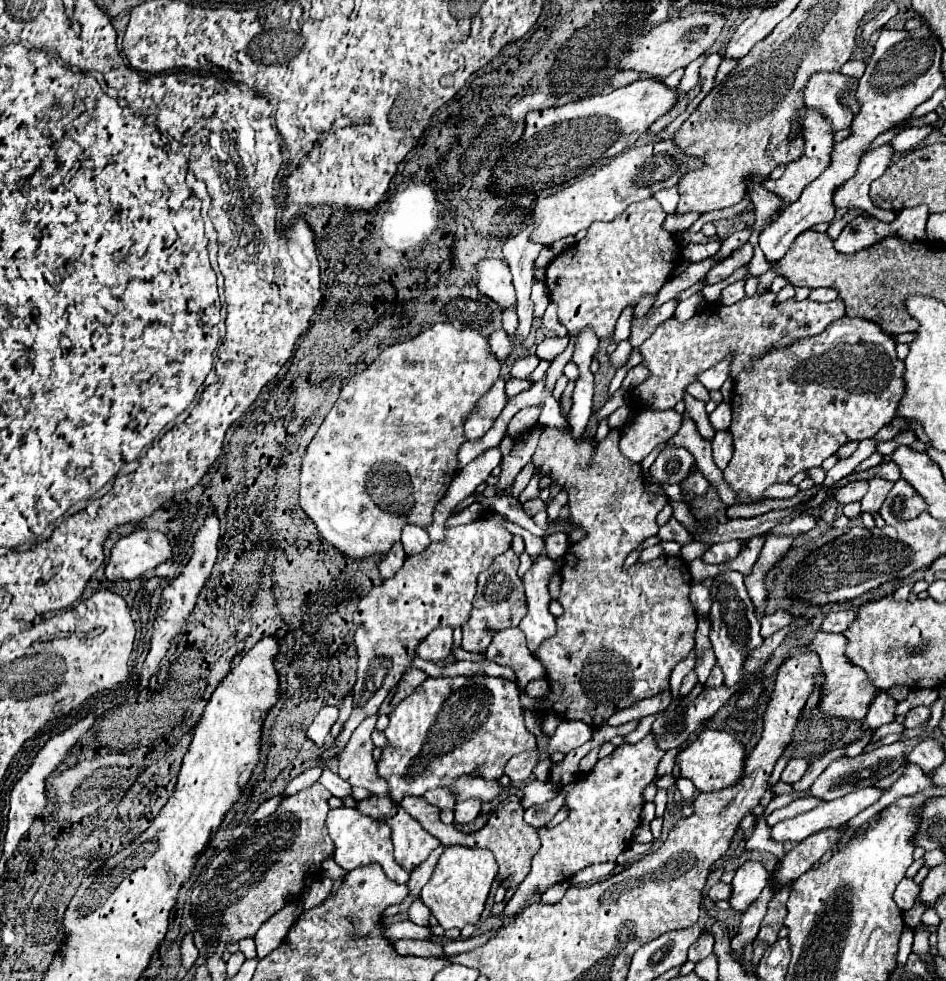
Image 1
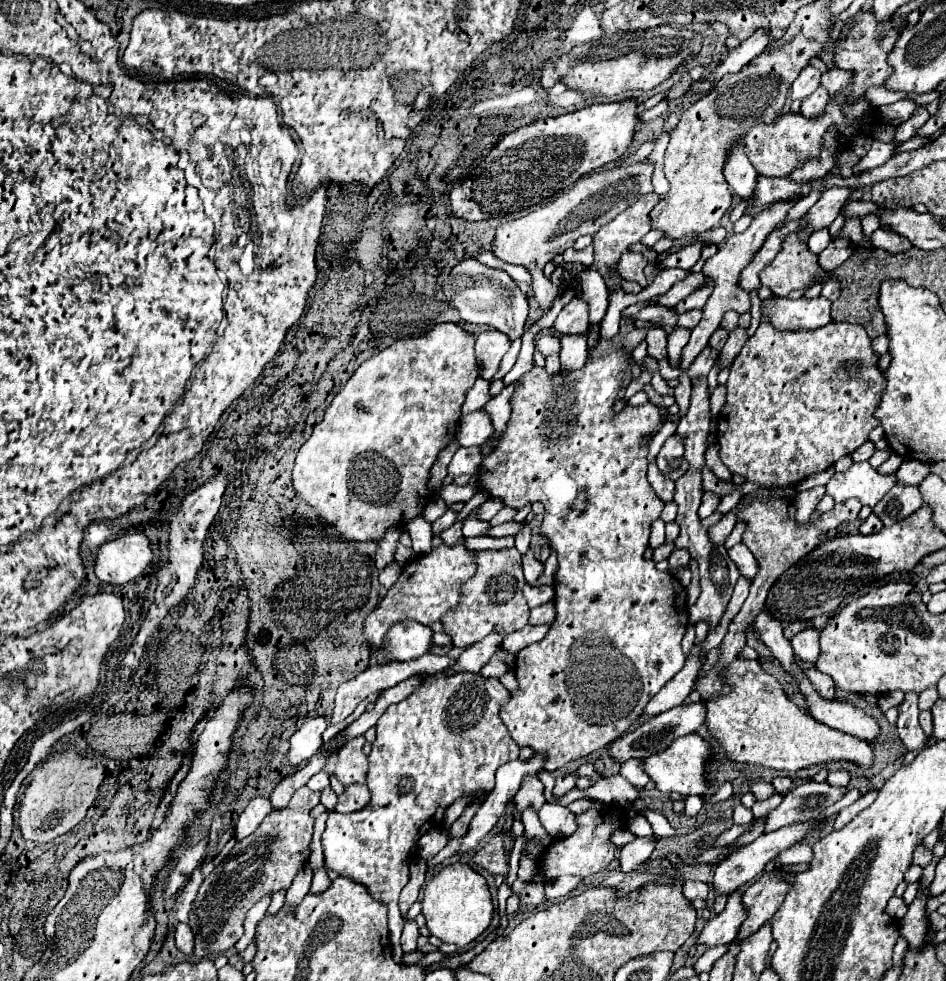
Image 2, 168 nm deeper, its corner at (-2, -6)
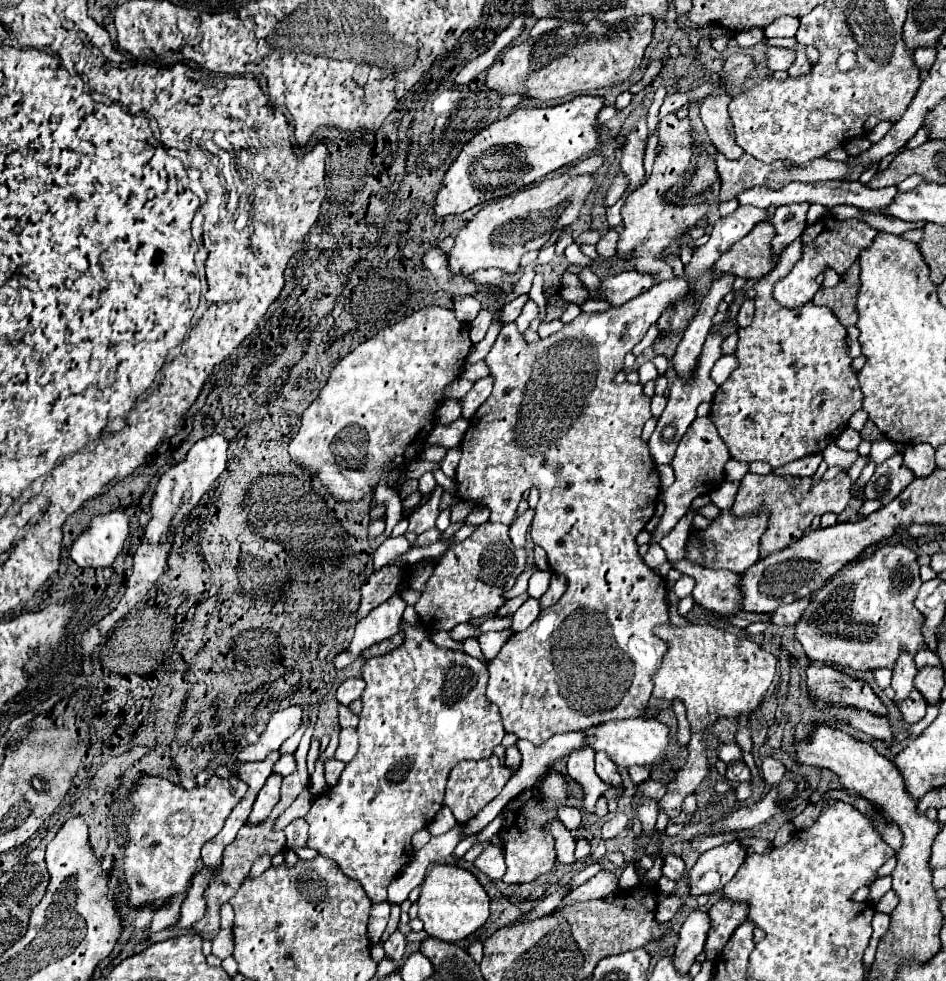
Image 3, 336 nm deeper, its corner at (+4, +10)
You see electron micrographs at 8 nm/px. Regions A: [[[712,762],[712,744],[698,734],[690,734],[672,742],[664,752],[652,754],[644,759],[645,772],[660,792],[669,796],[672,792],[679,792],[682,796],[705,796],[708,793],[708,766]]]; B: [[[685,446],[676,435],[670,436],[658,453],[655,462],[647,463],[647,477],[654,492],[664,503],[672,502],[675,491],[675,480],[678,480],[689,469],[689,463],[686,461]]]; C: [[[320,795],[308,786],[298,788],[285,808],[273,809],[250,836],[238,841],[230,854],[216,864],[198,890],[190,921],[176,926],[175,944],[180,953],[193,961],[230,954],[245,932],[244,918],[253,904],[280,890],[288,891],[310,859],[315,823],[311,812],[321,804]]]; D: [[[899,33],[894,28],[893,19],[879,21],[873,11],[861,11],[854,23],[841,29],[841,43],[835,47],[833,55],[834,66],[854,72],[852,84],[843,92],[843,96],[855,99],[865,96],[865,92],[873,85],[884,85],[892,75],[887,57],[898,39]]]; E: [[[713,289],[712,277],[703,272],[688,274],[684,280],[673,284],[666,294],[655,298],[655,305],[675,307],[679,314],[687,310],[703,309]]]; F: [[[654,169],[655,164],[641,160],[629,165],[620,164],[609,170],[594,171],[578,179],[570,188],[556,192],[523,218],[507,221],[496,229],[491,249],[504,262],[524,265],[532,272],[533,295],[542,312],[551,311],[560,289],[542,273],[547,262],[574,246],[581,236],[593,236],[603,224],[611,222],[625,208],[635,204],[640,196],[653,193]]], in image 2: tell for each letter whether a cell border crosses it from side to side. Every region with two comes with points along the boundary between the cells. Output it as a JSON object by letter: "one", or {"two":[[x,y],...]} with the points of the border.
{"A":"one","B":{"two":[[655,462],[658,470],[664,476],[674,481]]},"C":{"two":[[188,923],[194,937],[191,959]]},"D":"one","E":{"two":[[709,277],[701,287],[681,299],[674,306]]},"F":"one"}

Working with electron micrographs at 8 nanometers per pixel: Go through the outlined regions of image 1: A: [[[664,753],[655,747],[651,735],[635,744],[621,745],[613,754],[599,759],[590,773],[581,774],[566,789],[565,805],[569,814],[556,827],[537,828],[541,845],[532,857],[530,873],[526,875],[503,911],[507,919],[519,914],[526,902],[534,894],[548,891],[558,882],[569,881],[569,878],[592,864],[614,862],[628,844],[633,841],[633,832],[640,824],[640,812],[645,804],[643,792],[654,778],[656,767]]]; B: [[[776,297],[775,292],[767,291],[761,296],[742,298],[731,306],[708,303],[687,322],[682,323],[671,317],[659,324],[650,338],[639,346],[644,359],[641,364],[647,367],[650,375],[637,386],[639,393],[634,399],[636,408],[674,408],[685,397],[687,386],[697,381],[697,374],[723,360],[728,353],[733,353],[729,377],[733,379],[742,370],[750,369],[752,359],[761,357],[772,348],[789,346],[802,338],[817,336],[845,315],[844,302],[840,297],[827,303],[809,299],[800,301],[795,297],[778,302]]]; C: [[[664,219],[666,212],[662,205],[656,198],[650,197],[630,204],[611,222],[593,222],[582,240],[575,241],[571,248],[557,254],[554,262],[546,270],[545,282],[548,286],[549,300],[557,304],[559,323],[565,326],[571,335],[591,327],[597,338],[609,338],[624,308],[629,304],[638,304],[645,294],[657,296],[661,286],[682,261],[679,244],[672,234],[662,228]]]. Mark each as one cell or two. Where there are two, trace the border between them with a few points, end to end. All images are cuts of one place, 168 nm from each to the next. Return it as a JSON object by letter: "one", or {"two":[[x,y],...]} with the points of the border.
{"A":"one","B":"one","C":"one"}

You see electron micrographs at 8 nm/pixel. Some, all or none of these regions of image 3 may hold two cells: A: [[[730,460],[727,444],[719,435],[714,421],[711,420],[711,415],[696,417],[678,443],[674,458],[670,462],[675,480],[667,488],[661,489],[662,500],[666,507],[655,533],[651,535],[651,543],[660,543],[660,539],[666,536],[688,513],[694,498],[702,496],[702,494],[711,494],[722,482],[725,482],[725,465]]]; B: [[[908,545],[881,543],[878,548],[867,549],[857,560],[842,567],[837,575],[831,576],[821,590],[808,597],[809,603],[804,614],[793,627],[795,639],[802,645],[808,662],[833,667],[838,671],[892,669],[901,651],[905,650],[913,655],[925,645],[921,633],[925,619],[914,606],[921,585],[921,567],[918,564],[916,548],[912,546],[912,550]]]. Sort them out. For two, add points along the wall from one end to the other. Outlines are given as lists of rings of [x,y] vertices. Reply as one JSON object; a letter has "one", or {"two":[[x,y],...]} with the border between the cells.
{"A":"one","B":"one"}

